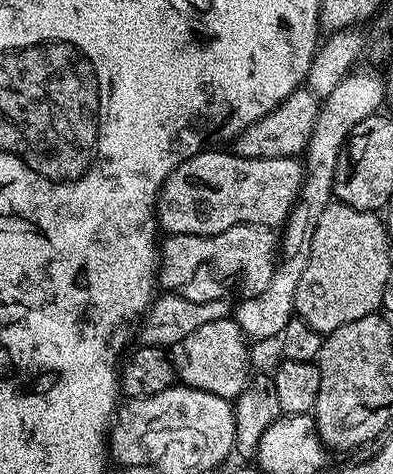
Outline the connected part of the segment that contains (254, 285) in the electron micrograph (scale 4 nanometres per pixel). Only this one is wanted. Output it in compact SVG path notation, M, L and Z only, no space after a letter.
M238 225L212 237L171 235L166 240L161 245L157 281L167 291L186 290L186 285L194 283L202 265L212 265L223 277L231 277L239 272L239 277L243 280L242 292L254 295L269 287L277 268L277 237L266 225Z

